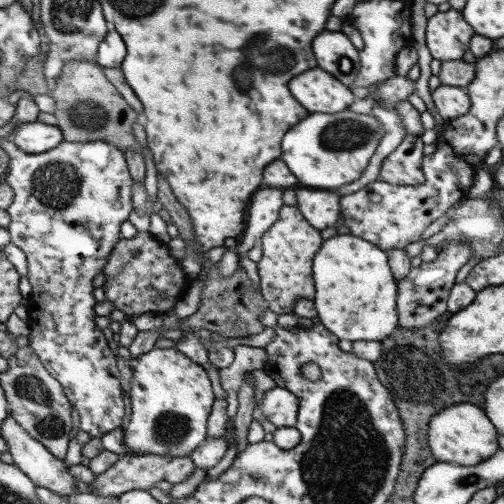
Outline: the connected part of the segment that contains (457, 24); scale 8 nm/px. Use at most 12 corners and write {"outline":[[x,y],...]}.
{"outline":[[454,8],[427,20],[432,58],[461,60],[475,35]]}

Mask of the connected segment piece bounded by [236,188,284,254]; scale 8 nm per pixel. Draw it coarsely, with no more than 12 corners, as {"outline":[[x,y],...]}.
{"outline":[[282,190],[252,196],[236,252],[259,244],[284,206]]}

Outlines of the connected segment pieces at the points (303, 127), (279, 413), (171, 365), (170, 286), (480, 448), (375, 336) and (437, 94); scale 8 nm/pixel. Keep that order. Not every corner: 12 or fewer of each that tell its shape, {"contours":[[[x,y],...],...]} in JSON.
{"contours":[[[312,114],[284,134],[298,187],[362,176],[384,132],[372,114]],[[278,386],[265,393],[263,415],[277,428],[294,427],[298,397]],[[176,347],[132,369],[123,441],[189,456],[207,439],[208,373]],[[149,231],[120,239],[105,298],[127,318],[164,313],[188,274]],[[456,404],[432,416],[437,462],[476,466],[498,450],[484,410]],[[349,234],[314,255],[316,310],[339,340],[399,327],[386,251]],[[441,85],[432,92],[444,122],[466,115],[465,88]]]}

